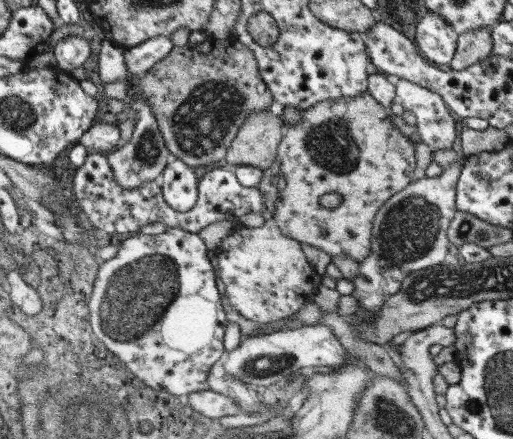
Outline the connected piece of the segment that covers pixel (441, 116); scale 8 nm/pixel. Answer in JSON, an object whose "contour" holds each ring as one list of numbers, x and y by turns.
{"contour":[[404,78,394,80,394,84,397,101,416,116,416,127,423,143,434,151,452,147,456,122,440,95]]}

